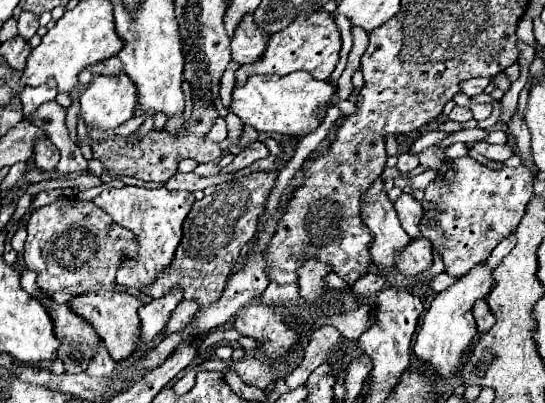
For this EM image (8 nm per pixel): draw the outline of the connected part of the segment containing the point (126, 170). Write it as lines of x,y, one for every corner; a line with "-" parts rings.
200,98
198,102
194,102
192,116
190,116
188,124
178,132
178,136
170,136
164,130
160,130
160,132
152,130
138,144
128,144
126,138
114,138
114,140
108,138
102,144
94,144
92,154
94,154
94,158
102,160
104,168
108,168
112,174
134,176
134,178
140,178
146,182
166,182
166,180
170,180
170,176
176,174
178,162
182,158
194,158
196,162
208,162
208,160
218,162
222,158
220,144
204,140
206,132
214,124
214,118
216,118
216,112
206,104
206,98

